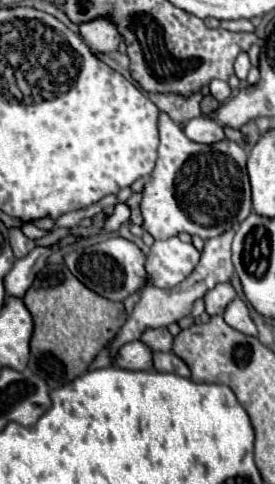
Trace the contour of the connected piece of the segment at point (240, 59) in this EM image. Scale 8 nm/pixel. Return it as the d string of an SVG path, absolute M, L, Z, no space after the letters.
M241 52L241 54L237 56L237 60L235 60L235 76L237 76L239 80L245 80L249 68L251 68L251 64L249 64L249 56L247 56L245 52Z

